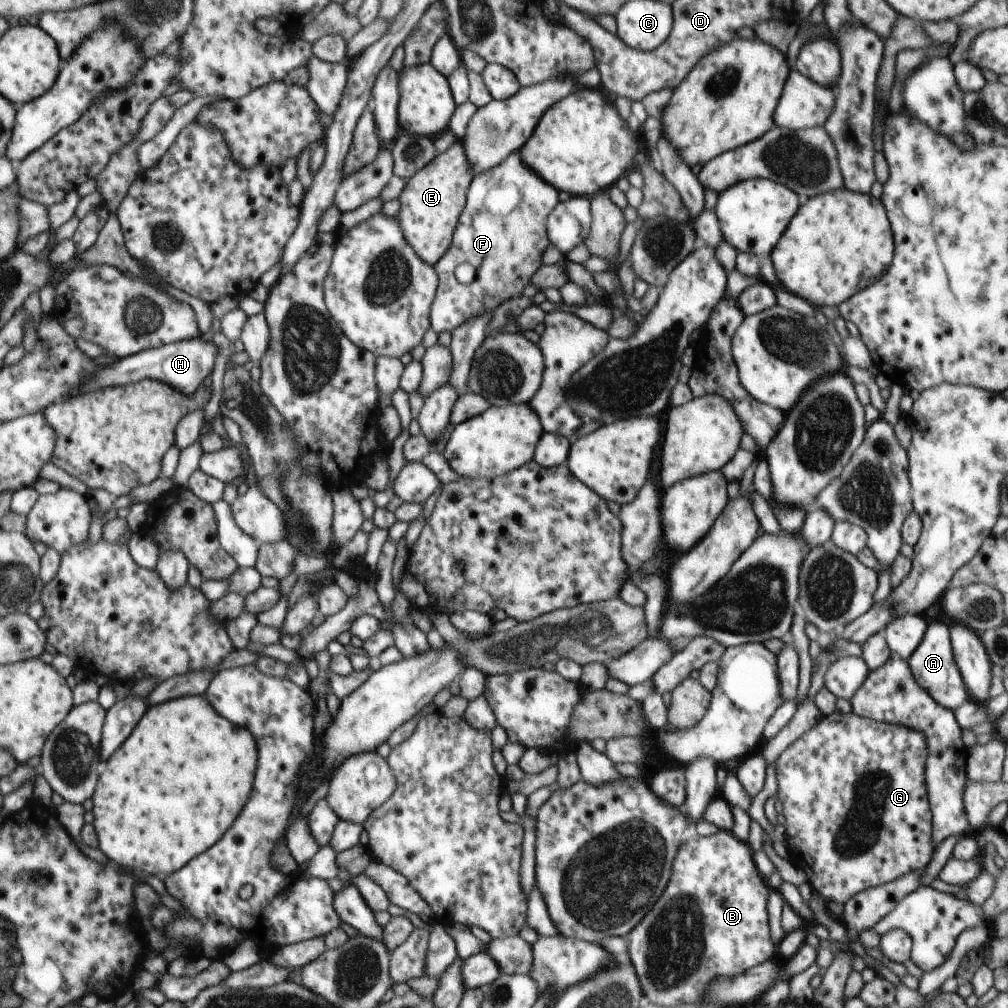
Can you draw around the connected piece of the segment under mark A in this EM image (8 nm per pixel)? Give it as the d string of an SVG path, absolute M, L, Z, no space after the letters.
M944 619L928 625L923 641L907 661L919 687L923 688L943 711L952 714L964 701L971 698L953 653L949 624Z

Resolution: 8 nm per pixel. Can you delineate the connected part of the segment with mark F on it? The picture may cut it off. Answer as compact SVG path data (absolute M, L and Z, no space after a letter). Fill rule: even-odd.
M518 152L497 167L474 175L451 245L433 266L439 283L429 321L436 334L452 332L475 316L493 313L505 300L522 296L522 290L543 265L544 250L551 243L545 220L560 202L558 193L522 162ZM462 262L474 266L475 277L470 284L458 282L454 275L456 266Z

